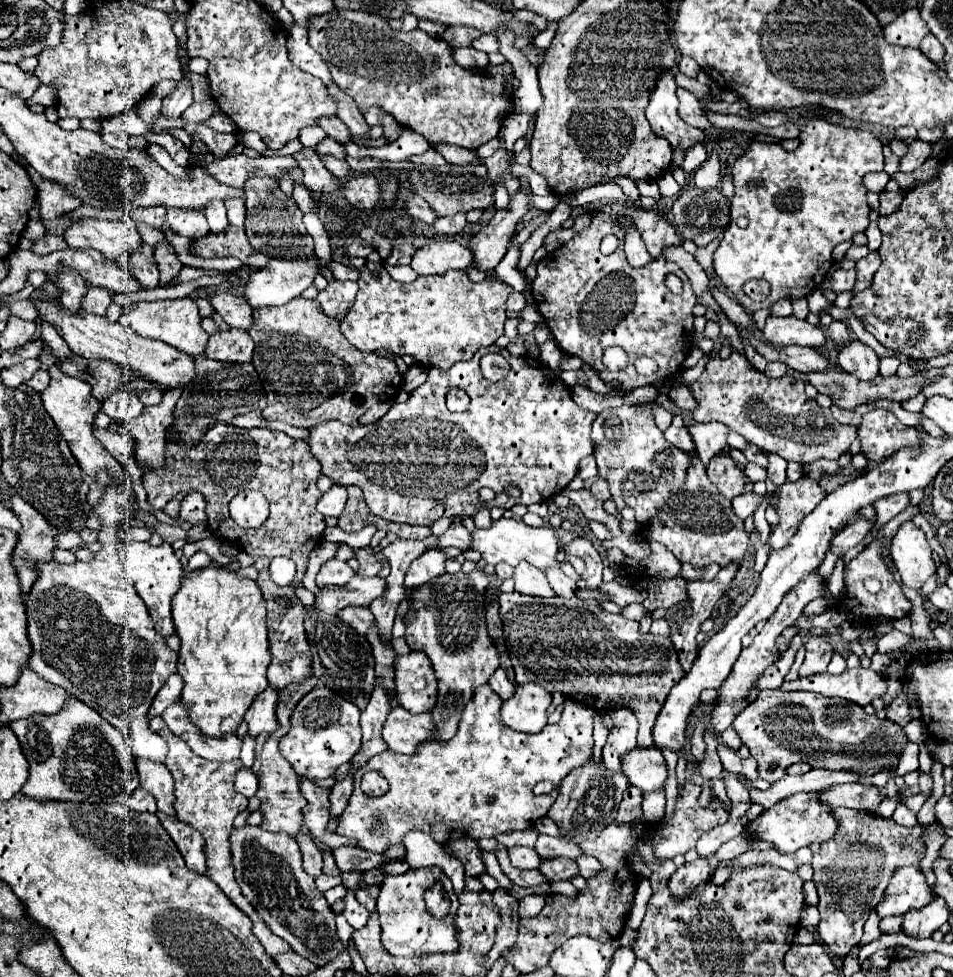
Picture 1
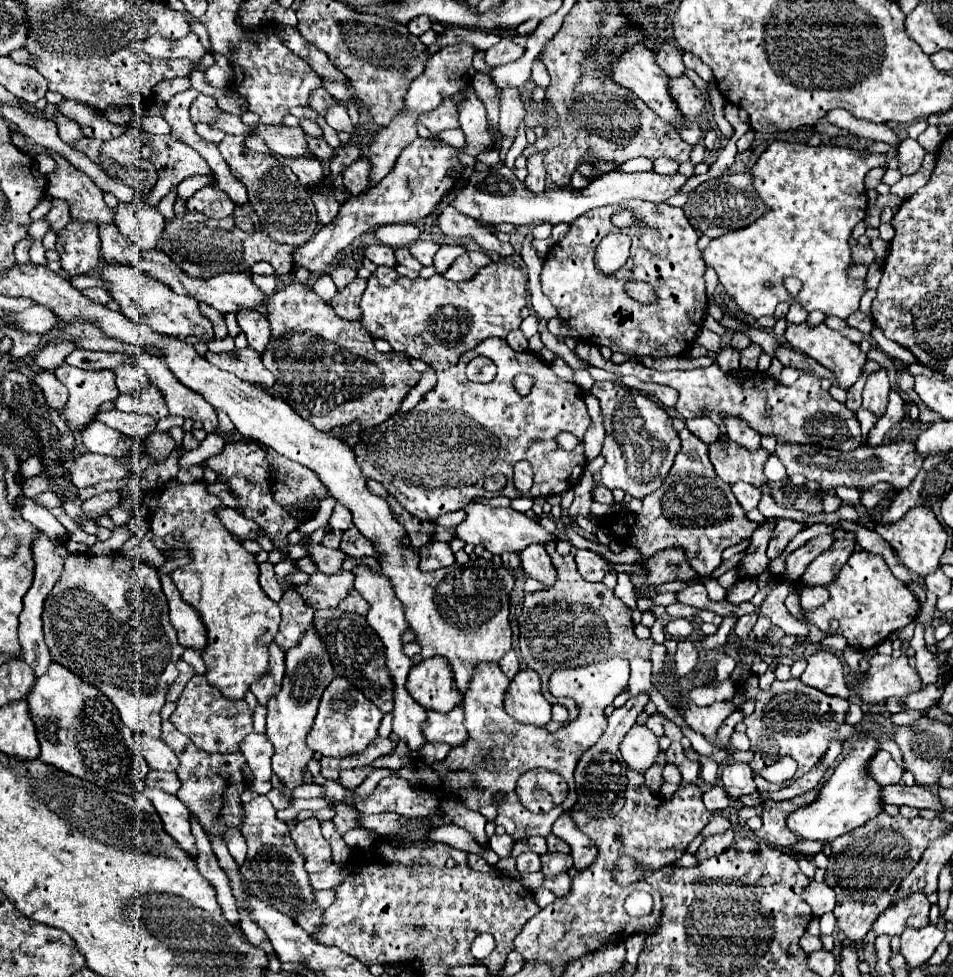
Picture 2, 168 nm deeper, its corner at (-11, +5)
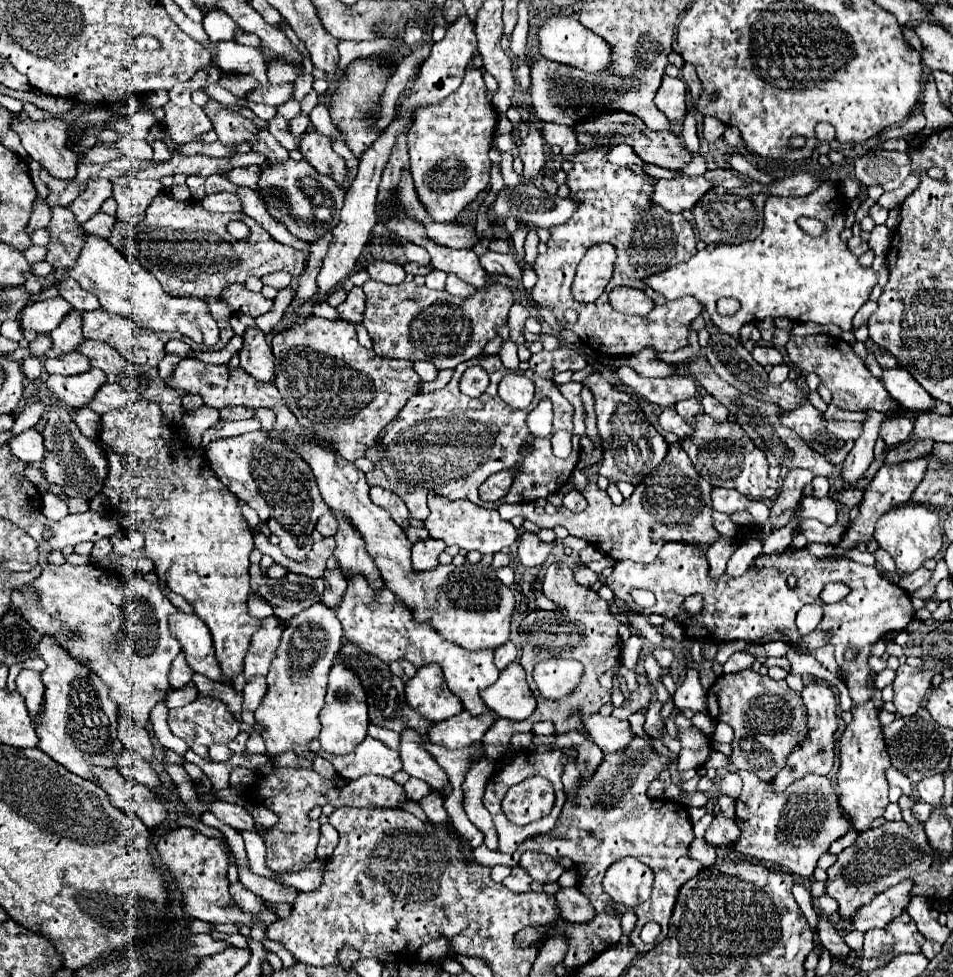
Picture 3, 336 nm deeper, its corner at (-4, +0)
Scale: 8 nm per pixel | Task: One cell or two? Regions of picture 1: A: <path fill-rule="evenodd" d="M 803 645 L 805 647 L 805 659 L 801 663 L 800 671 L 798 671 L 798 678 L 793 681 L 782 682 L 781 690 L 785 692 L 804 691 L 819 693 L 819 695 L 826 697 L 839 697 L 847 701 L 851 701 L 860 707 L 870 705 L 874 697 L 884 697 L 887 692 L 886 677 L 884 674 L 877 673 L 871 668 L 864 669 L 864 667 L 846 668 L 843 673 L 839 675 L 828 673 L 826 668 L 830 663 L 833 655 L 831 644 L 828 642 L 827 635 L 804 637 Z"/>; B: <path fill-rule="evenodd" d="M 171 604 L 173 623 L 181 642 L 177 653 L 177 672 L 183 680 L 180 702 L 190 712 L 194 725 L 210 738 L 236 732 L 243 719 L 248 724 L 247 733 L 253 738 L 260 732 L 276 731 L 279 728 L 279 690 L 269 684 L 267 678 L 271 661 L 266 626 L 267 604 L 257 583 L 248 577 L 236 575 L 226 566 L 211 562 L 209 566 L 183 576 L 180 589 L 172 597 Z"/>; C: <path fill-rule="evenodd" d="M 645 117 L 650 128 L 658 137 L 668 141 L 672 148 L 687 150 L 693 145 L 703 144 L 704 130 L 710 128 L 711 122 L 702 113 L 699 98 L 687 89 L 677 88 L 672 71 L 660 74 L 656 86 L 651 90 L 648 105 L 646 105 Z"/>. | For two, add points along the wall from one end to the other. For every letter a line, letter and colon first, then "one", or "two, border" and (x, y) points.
A: two, border (826, 672), (812, 674), (798, 678)
B: two, border (269, 684), (253, 699), (244, 713), (244, 718)
C: two, border (677, 88), (675, 90), (678, 102), (677, 114), (685, 122), (703, 130)

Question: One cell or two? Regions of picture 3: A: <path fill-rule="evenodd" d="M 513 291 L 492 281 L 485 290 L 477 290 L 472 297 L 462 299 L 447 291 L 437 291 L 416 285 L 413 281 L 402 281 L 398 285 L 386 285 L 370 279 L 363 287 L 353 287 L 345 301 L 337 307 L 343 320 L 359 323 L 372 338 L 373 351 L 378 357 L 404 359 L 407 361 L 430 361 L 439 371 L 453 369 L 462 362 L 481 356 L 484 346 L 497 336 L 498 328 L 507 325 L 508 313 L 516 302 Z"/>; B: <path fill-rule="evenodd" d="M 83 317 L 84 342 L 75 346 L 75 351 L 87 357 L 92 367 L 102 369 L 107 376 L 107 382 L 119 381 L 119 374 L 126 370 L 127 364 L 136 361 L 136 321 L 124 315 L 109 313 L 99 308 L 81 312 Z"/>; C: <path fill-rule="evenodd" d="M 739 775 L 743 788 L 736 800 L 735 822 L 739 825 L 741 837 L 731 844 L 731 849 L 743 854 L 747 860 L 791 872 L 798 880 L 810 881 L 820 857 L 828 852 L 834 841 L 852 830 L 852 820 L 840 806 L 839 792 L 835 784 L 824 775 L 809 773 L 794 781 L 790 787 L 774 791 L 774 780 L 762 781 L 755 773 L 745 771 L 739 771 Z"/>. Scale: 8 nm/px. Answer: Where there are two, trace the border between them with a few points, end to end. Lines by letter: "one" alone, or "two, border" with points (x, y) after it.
A: two, border (362, 287), (361, 289), (365, 295), (365, 309), (362, 322)
B: two, border (85, 339), (90, 338), (106, 342), (128, 363)
C: one

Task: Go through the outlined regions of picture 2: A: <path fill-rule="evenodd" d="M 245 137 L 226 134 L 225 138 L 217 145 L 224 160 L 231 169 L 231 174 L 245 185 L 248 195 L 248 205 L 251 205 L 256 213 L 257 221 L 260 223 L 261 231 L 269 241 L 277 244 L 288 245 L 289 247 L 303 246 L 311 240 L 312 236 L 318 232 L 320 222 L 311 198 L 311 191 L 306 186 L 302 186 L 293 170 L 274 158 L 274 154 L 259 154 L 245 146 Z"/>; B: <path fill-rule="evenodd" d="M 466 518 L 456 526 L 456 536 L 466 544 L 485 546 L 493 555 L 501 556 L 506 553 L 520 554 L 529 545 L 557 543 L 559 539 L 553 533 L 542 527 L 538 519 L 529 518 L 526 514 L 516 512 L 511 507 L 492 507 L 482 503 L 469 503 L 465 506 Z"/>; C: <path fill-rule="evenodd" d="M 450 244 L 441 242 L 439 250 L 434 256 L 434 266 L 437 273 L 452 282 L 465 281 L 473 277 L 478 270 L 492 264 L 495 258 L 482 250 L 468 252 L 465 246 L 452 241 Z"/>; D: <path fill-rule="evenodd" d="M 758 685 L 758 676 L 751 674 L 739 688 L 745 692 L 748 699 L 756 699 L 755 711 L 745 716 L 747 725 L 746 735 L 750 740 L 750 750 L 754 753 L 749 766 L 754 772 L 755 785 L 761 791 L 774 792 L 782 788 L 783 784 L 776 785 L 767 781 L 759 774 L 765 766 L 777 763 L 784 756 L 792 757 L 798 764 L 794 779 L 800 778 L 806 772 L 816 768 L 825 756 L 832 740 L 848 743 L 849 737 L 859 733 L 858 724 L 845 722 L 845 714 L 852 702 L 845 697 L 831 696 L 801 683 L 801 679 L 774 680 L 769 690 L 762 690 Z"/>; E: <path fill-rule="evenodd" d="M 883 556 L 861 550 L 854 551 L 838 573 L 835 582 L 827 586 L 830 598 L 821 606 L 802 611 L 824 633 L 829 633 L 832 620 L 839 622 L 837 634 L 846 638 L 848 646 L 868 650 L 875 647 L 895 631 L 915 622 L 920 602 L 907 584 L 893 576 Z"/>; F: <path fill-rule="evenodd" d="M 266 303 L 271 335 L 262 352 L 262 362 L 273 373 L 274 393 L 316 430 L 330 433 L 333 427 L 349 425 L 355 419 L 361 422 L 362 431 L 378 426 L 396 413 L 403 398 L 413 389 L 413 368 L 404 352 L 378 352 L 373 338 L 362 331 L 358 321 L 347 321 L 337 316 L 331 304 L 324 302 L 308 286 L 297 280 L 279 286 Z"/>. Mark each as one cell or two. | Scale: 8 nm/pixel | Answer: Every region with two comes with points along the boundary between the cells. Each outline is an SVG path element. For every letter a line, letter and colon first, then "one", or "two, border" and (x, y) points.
A: one
B: one
C: two, border (466, 251), (461, 253), (442, 273)
D: one
E: one
F: one

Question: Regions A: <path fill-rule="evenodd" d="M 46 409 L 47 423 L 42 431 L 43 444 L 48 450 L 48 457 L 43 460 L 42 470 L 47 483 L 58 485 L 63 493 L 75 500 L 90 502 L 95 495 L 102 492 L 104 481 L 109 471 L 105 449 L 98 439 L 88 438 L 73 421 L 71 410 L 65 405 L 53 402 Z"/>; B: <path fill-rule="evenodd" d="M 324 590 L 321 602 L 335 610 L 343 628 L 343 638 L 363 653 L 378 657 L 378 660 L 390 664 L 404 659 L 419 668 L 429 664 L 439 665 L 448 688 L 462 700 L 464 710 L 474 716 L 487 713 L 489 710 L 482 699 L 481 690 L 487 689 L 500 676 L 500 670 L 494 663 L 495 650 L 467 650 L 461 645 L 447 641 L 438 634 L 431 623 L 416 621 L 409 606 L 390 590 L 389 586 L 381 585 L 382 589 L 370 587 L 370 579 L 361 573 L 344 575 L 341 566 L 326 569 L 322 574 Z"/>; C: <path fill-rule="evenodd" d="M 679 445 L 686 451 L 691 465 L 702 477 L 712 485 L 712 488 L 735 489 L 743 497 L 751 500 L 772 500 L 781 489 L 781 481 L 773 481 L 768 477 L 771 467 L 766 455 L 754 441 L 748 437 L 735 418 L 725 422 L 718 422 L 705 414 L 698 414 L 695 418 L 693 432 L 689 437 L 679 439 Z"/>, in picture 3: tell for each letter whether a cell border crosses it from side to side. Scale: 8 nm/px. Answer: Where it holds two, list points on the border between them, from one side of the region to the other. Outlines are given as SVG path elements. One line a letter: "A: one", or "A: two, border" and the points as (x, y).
A: one
B: two, border (346, 575), (346, 587), (338, 599), (334, 607), (335, 609)
C: one

